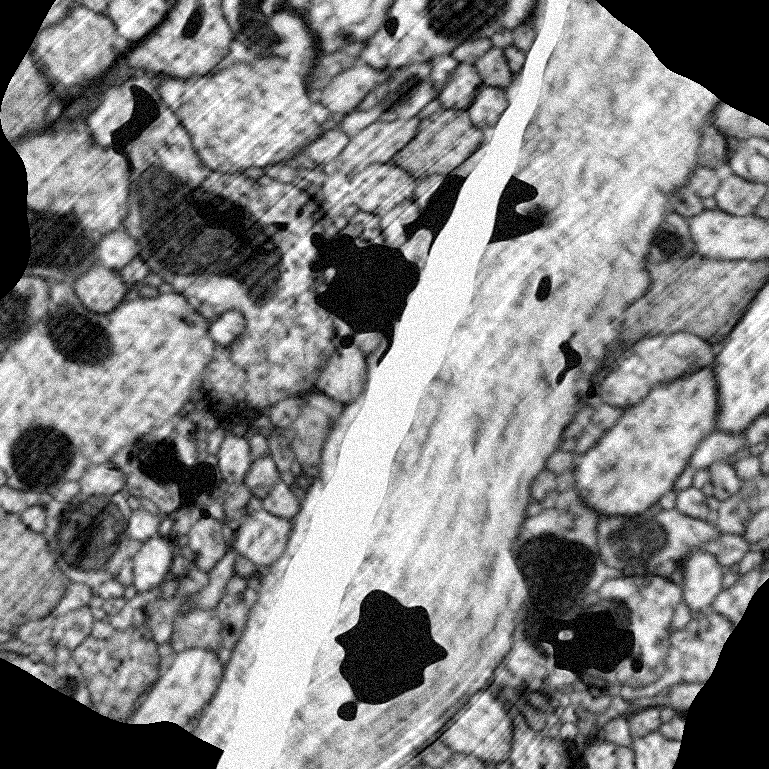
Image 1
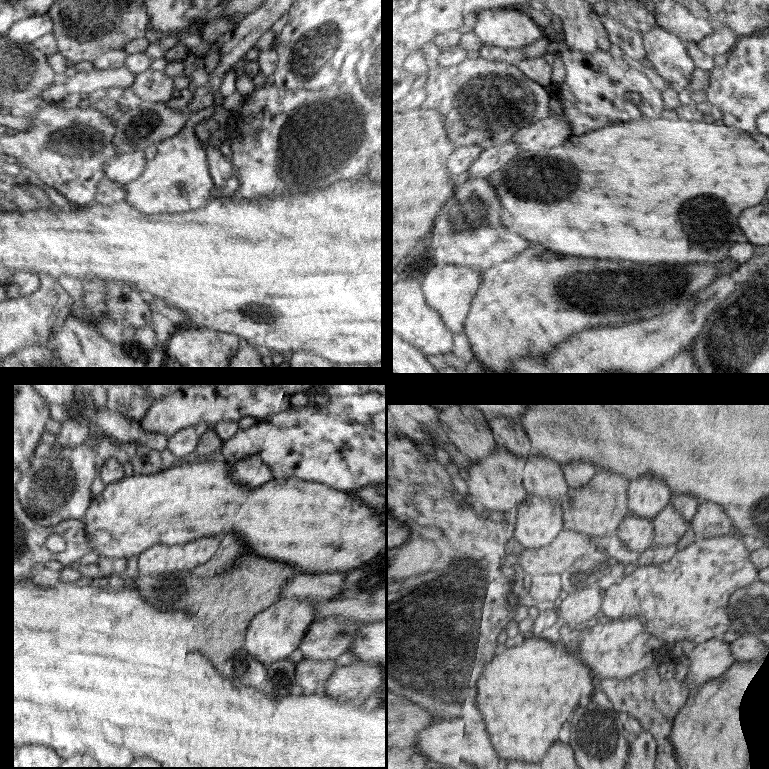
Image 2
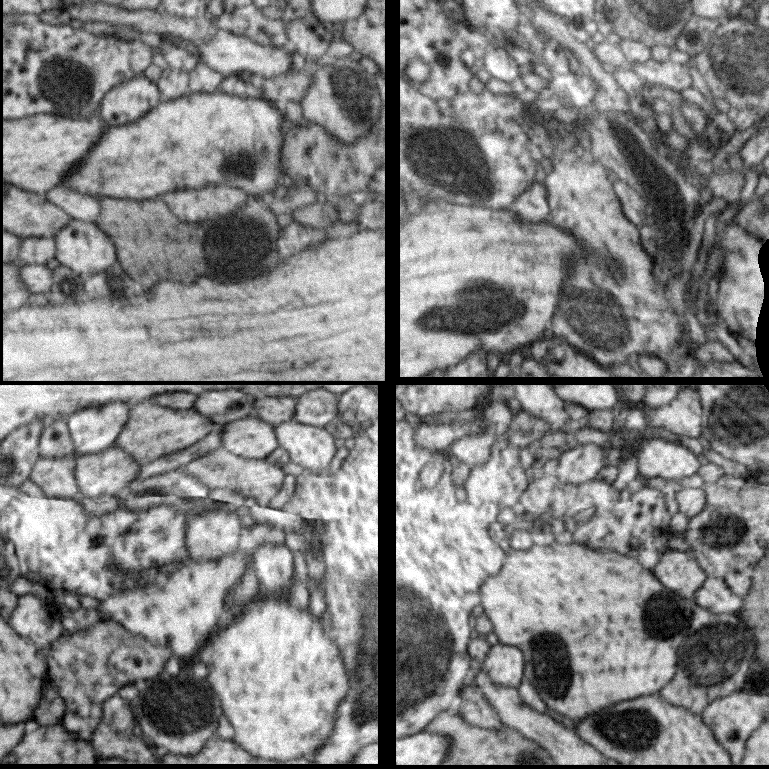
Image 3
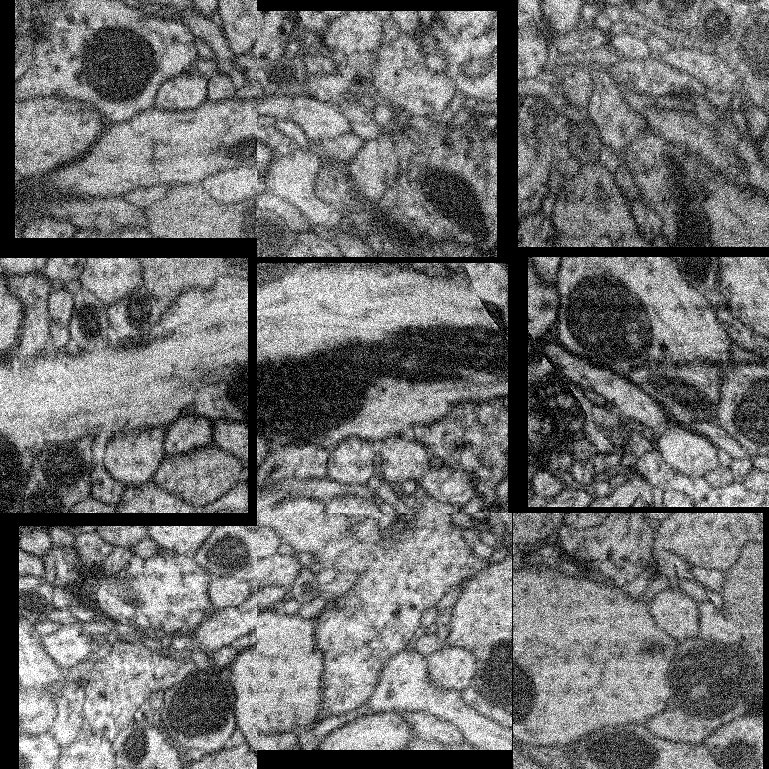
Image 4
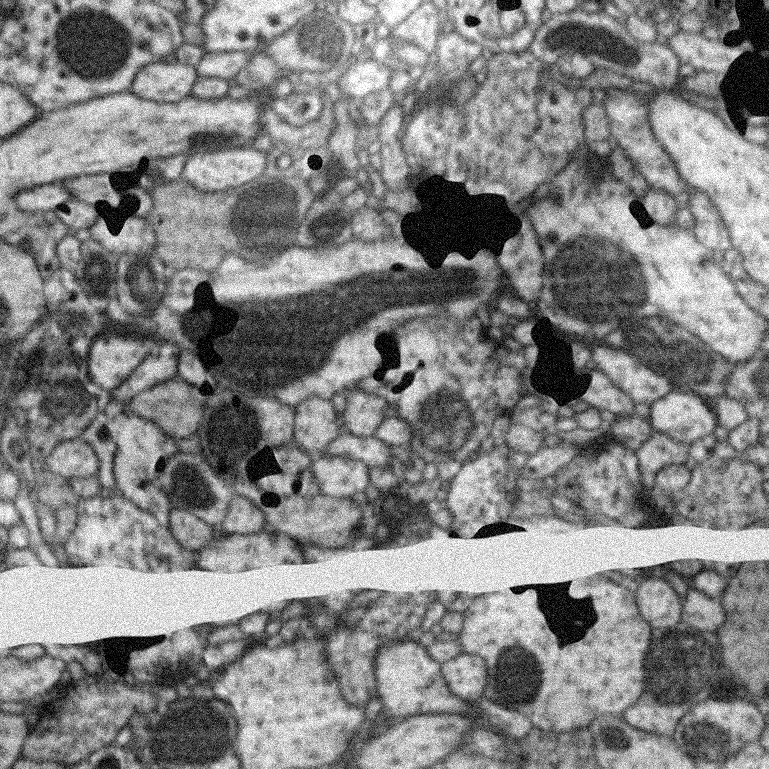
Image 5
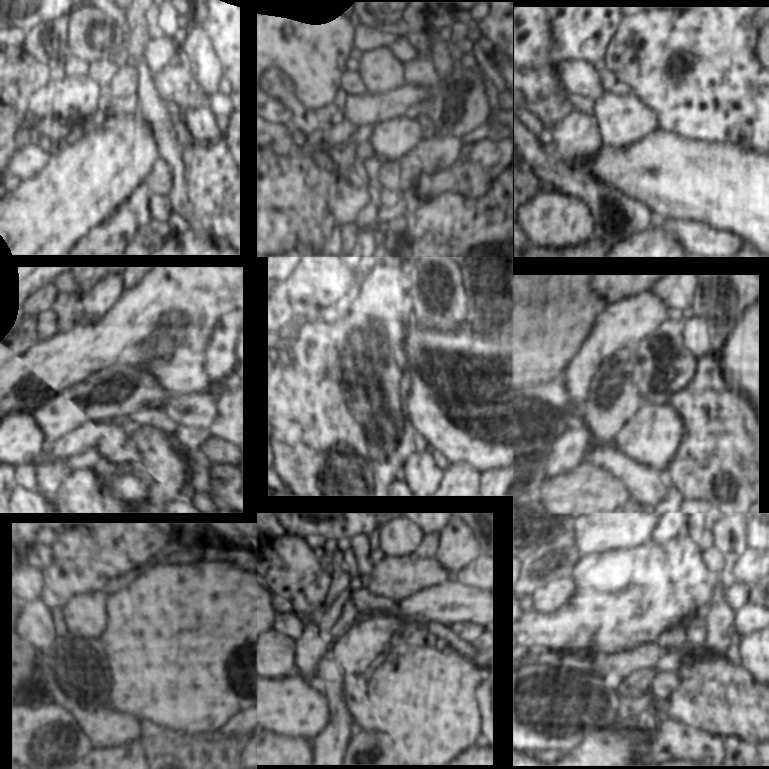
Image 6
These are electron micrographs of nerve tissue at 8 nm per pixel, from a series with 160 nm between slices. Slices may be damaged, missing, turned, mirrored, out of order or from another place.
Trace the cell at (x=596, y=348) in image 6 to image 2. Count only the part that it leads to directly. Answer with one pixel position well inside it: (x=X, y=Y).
(x=273, y=634)

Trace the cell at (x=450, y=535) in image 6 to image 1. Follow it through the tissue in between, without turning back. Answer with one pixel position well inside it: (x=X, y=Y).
(x=377, y=188)

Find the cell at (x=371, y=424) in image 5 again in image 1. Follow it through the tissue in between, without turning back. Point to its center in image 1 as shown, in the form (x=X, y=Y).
(x=344, y=375)

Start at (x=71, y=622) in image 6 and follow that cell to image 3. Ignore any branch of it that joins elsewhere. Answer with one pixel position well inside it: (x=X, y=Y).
(x=678, y=571)

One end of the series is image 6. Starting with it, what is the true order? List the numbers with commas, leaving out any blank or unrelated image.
6, 5, 4, 3, 2, 1

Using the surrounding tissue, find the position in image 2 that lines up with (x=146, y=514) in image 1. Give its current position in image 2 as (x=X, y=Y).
(x=561, y=72)

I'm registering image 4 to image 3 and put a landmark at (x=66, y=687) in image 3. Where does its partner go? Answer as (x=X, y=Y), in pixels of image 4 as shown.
(x=95, y=701)

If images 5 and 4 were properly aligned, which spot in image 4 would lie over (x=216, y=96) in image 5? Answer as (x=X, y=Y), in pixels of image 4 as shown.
(x=229, y=108)

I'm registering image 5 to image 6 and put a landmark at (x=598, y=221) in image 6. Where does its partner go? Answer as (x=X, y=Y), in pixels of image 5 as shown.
(x=179, y=172)

